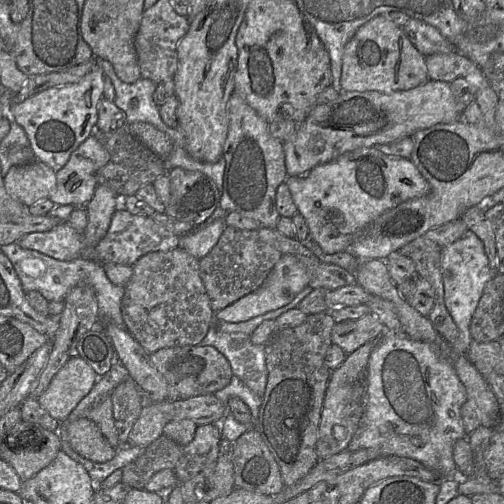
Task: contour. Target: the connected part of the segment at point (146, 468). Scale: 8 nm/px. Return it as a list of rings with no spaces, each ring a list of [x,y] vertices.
[[[162,435],[147,446],[133,462],[124,466],[122,482],[133,489],[144,489],[151,477],[160,470],[176,468],[182,446]]]

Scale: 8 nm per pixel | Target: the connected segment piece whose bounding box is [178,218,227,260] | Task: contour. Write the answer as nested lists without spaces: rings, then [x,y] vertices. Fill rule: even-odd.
[[[219,218],[206,225],[195,227],[190,233],[179,236],[179,248],[200,260],[217,244],[227,227],[224,218]]]

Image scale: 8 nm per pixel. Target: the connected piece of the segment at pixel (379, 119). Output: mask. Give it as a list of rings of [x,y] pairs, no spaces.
[[[427,80],[413,89],[393,93],[342,91],[336,100],[315,105],[300,129],[283,143],[287,175],[288,177],[301,176],[317,165],[328,163],[358,148],[391,143],[406,136],[413,136],[417,131],[436,124],[455,122],[461,119],[462,111],[461,105],[452,94],[450,83],[444,81]]]

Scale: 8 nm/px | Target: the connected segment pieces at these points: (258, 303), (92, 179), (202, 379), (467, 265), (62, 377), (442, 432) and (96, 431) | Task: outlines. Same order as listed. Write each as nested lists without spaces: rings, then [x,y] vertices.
[[[284,254],[269,273],[264,283],[255,291],[243,296],[223,310],[215,313],[220,321],[243,322],[290,303],[295,296],[307,287],[309,274],[307,268],[294,255]]]
[[[95,134],[90,135],[56,172],[56,186],[48,199],[55,205],[85,207],[98,185],[96,173],[108,161],[108,151]]]
[[[195,345],[162,348],[151,353],[150,360],[167,380],[171,400],[215,394],[227,387],[234,375],[227,358],[213,346]]]
[[[471,231],[442,248],[441,271],[445,306],[459,331],[459,338],[450,349],[454,355],[465,355],[473,341],[470,333],[473,314],[485,286],[497,272],[490,268],[483,242]]]
[[[73,355],[54,376],[38,402],[50,416],[63,422],[97,381],[92,367],[79,355]]]
[[[386,331],[370,355],[365,383],[366,408],[347,450],[379,448],[382,457],[413,459],[437,472],[440,481],[465,477],[455,464],[453,447],[457,440],[468,437],[461,417],[461,408],[467,400],[467,393],[448,357],[429,343],[411,339],[405,334]]]
[[[88,418],[68,421],[64,430],[71,447],[90,461],[104,463],[110,461],[117,452],[97,424]]]

